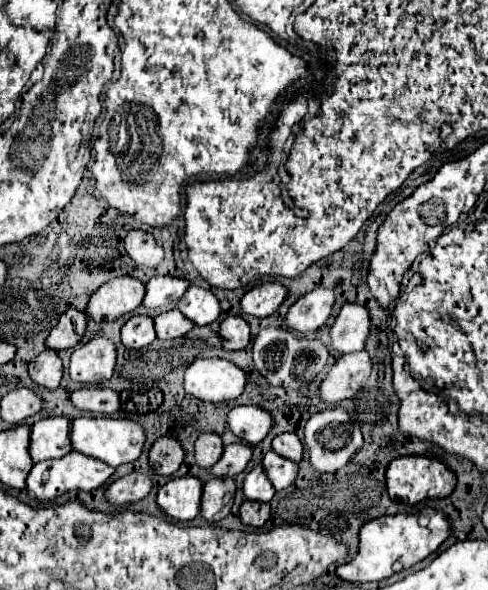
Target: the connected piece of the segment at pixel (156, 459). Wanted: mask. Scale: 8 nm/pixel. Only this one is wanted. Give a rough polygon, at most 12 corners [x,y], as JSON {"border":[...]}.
{"border":[[173,436],[157,438],[149,466],[161,476],[175,474],[185,450]]}

